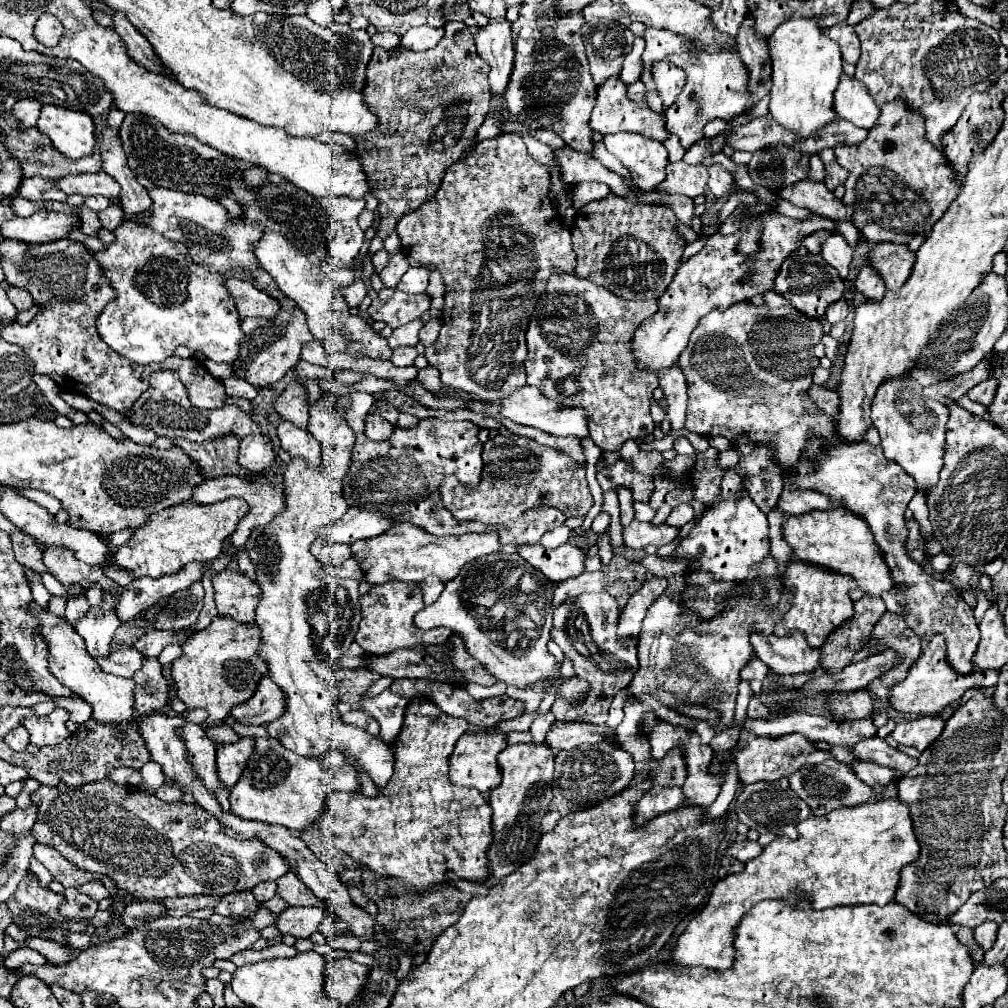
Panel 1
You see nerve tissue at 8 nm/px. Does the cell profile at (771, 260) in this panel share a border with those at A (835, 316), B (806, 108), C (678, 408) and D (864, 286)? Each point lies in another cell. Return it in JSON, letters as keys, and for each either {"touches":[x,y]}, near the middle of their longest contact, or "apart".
{"A":"apart","B":"apart","C":{"touches":[667,367]},"D":"apart"}

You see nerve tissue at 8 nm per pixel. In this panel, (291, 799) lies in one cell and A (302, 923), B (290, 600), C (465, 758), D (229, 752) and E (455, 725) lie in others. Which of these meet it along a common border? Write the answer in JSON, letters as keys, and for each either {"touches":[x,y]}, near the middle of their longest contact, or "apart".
{"A":"apart","B":{"touches":[302,755]},"C":"apart","D":{"touches":[245,764]},"E":{"touches":[330,795]}}

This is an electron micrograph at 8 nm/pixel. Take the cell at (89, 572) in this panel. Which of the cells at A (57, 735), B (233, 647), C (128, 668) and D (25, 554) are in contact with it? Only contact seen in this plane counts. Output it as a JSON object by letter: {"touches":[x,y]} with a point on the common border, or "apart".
{"A":"apart","B":"apart","C":"apart","D":{"touches":[43,561]}}

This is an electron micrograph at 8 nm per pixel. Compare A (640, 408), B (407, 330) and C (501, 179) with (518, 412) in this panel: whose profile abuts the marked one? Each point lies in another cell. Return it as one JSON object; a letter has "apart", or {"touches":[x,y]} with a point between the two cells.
{"A":{"touches":[562,406]},"B":"apart","C":{"touches":[511,392]}}

